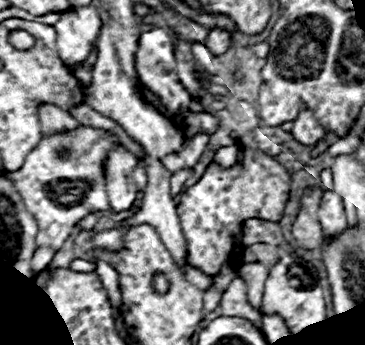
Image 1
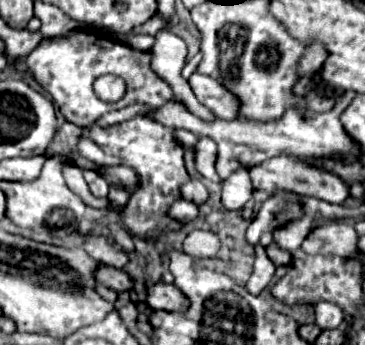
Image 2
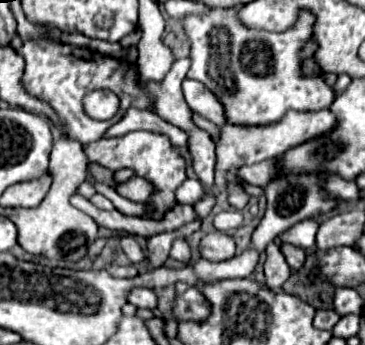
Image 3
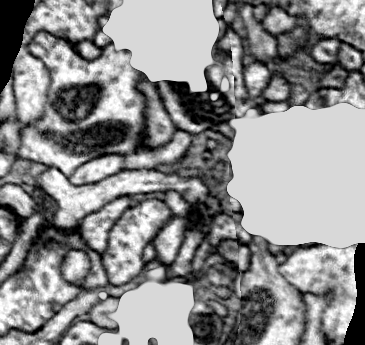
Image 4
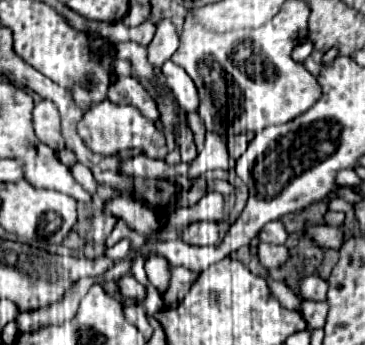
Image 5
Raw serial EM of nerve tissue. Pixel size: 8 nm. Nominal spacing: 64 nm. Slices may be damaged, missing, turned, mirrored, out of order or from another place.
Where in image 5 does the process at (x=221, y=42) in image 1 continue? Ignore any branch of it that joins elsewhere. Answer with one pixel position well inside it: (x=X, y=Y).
(x=272, y=257)

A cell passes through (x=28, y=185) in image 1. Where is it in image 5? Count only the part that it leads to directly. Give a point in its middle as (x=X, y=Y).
(x=247, y=81)

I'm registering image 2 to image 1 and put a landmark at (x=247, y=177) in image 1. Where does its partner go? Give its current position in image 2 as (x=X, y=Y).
(x=169, y=210)

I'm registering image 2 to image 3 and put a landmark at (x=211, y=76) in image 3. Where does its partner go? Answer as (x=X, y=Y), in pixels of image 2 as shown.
(x=221, y=73)

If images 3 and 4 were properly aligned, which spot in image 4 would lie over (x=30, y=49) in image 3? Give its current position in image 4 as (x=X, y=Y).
(x=1, y=320)

